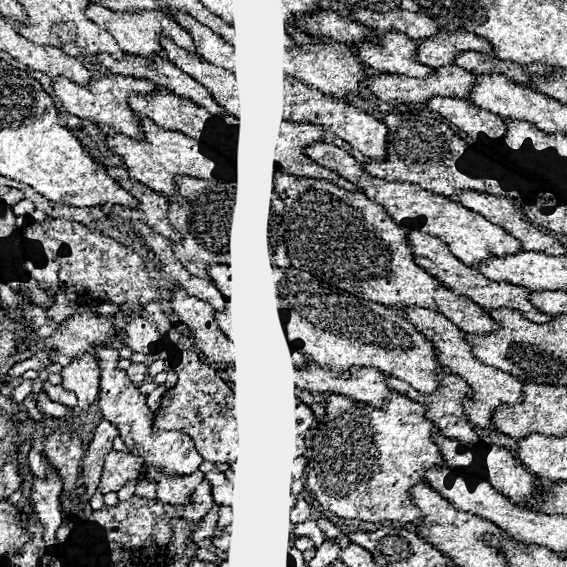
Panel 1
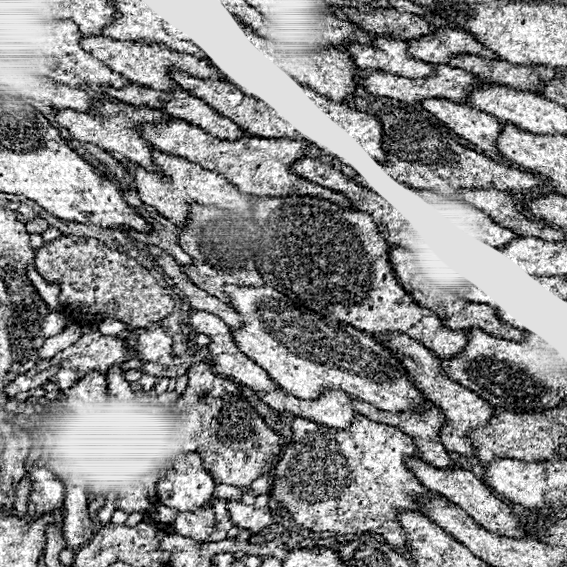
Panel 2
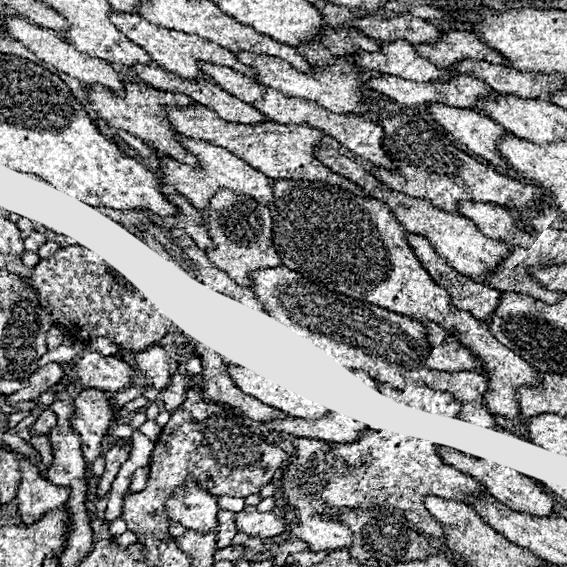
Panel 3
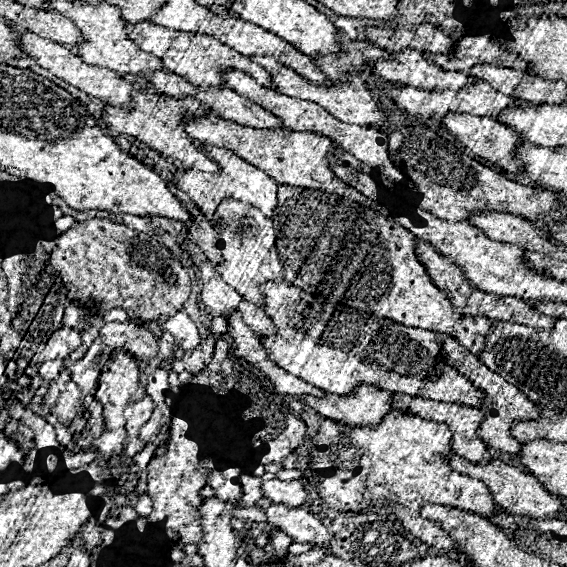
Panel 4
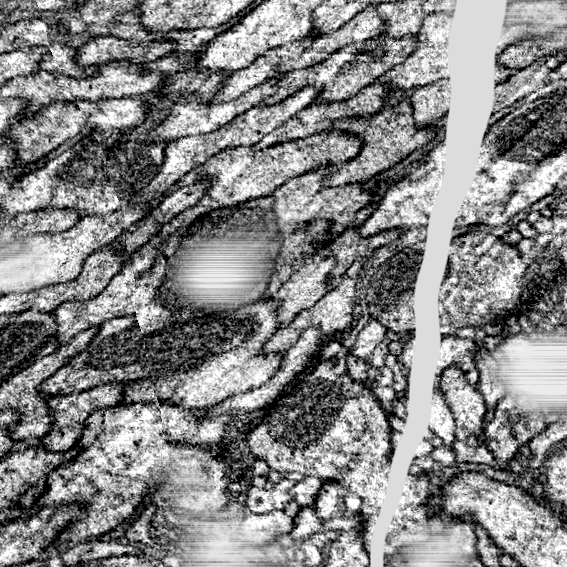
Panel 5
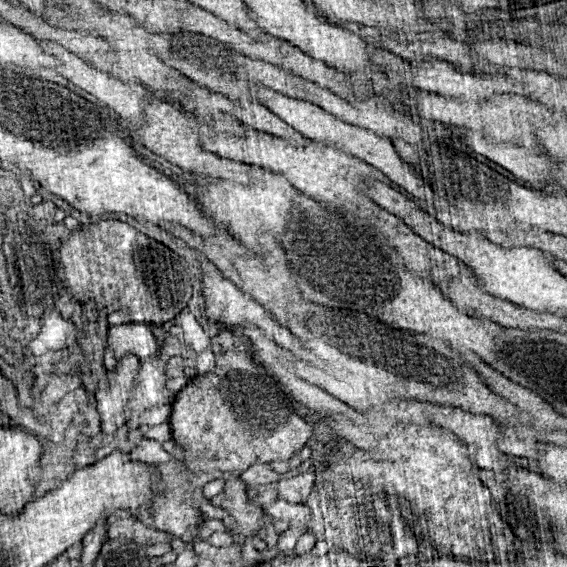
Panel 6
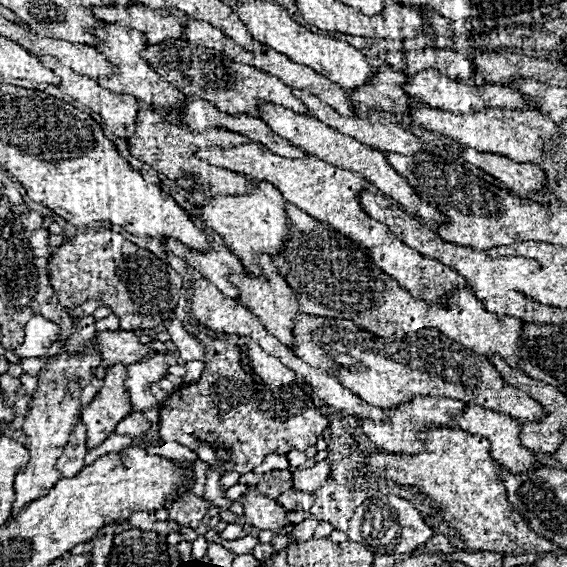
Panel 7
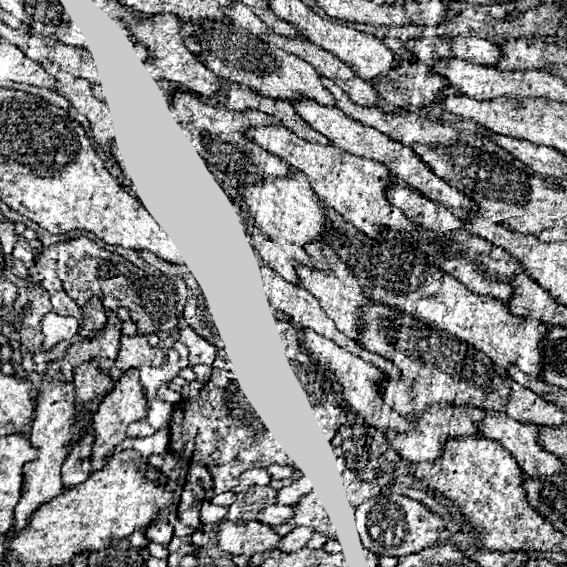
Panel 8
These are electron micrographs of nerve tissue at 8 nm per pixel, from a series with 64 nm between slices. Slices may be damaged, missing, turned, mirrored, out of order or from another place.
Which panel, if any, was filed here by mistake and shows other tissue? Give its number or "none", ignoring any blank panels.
none

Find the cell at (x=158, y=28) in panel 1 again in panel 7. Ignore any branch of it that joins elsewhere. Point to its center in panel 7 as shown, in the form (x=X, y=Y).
(x=234, y=88)

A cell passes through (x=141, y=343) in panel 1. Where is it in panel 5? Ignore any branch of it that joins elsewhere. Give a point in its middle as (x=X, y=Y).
(x=373, y=335)

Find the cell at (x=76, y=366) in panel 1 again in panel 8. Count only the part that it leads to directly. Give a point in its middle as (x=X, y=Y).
(x=126, y=404)

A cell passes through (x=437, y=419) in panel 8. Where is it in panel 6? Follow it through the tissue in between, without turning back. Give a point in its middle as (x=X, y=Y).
(x=378, y=422)

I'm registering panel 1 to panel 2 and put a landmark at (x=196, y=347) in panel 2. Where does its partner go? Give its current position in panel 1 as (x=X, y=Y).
(x=186, y=336)

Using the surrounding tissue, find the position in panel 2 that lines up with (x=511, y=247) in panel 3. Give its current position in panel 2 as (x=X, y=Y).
(x=526, y=235)

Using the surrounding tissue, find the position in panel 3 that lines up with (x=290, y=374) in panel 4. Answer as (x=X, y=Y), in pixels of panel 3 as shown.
(x=270, y=408)

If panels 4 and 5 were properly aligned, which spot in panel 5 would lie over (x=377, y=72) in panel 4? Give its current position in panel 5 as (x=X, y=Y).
(x=174, y=80)

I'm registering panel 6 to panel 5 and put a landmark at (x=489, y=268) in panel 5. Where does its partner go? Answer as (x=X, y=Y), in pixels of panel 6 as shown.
(x=91, y=254)

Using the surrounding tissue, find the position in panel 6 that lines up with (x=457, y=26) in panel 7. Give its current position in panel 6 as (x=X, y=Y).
(x=471, y=19)

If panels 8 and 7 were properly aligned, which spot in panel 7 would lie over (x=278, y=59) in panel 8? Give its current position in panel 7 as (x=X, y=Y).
(x=256, y=78)

